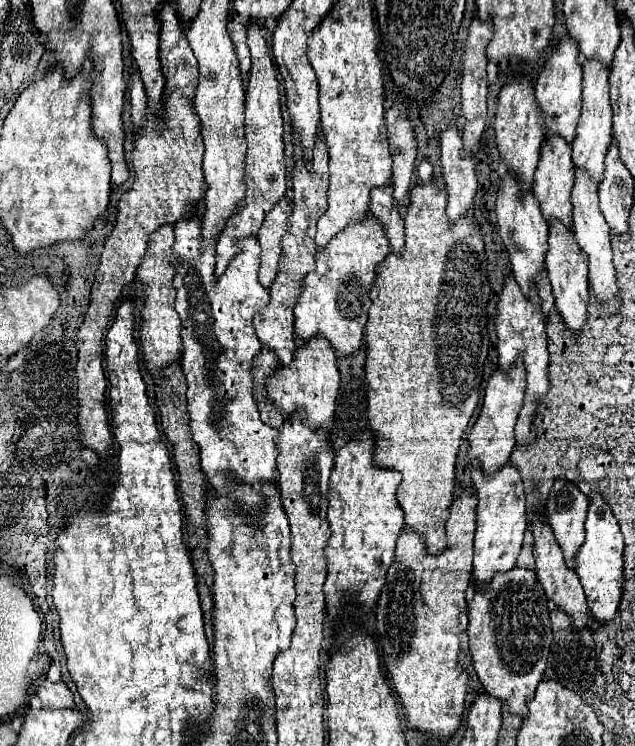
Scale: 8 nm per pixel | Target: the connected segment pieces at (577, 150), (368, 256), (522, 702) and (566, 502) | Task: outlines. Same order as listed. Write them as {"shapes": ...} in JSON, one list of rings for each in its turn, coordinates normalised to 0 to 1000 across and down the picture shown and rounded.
{"shapes":[[[[918,82],[918,149],[902,189],[902,221],[928,235],[934,245],[946,245],[953,235],[953,210],[962,194],[962,138],[959,138],[959,95],[946,82]]],[[[584,288],[569,299],[550,302],[512,334],[499,336],[499,361],[477,374],[477,393],[465,409],[465,452],[483,460],[493,452],[509,452],[521,460],[531,476],[556,476],[572,462],[572,441],[584,412],[581,387],[594,371],[594,353],[613,339],[613,323],[600,310],[597,296]]],[[[808,760],[798,768],[783,768],[767,792],[748,792],[735,814],[739,870],[754,913],[773,934],[783,934],[808,958],[827,964],[833,958],[830,942],[839,937],[843,924],[852,916],[871,857],[865,806],[852,782],[839,765]]],[[[877,642],[865,669],[861,669],[861,698],[871,709],[871,717],[887,739],[890,755],[906,765],[909,736],[921,725],[921,693],[928,672],[909,655],[909,650]]]]}

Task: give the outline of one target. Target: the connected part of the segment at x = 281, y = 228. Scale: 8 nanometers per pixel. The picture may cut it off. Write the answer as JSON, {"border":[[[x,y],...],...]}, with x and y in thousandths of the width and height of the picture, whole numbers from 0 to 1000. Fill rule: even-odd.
{"border":[[[446,264],[417,291],[417,299],[408,310],[408,328],[411,328],[411,358],[408,358],[408,379],[424,387],[430,374],[436,371],[439,350],[443,350],[443,318],[449,318],[455,286],[461,283],[461,275]]]}

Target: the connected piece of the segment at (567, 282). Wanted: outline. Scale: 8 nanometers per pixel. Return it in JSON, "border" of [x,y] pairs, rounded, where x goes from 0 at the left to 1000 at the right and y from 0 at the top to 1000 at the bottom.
{"border":[[[871,296],[865,302],[865,336],[861,336],[861,363],[865,377],[874,398],[874,412],[883,420],[883,428],[893,441],[915,444],[924,436],[924,406],[928,406],[928,377],[924,377],[924,355],[915,345],[915,336],[909,334],[909,326],[902,320],[902,312],[890,307],[880,296]]]}

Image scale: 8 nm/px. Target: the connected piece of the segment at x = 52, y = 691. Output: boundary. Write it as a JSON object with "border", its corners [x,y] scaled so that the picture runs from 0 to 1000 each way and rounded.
{"border":[[[68,913],[58,924],[58,932],[68,940],[68,948],[74,950],[106,950],[106,948],[118,948],[115,942],[115,932],[109,926],[109,921],[99,913],[80,916],[80,913]]]}

